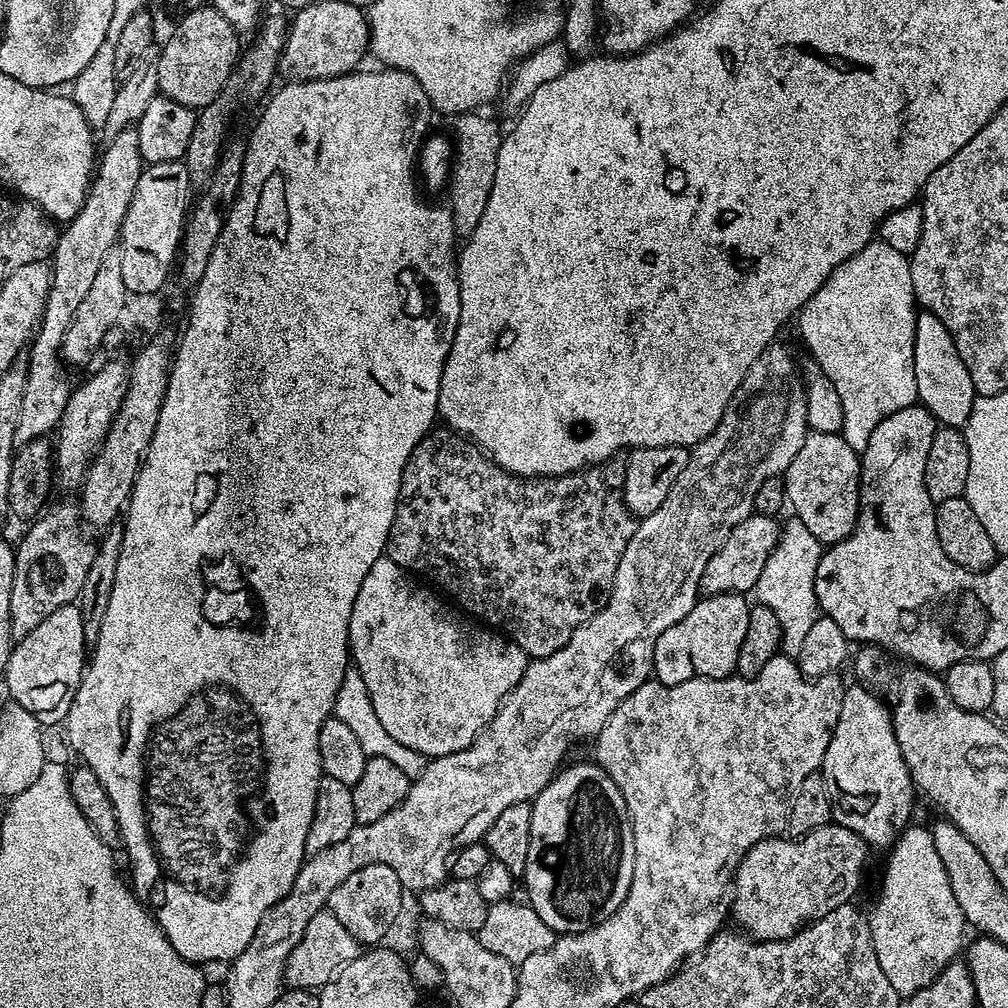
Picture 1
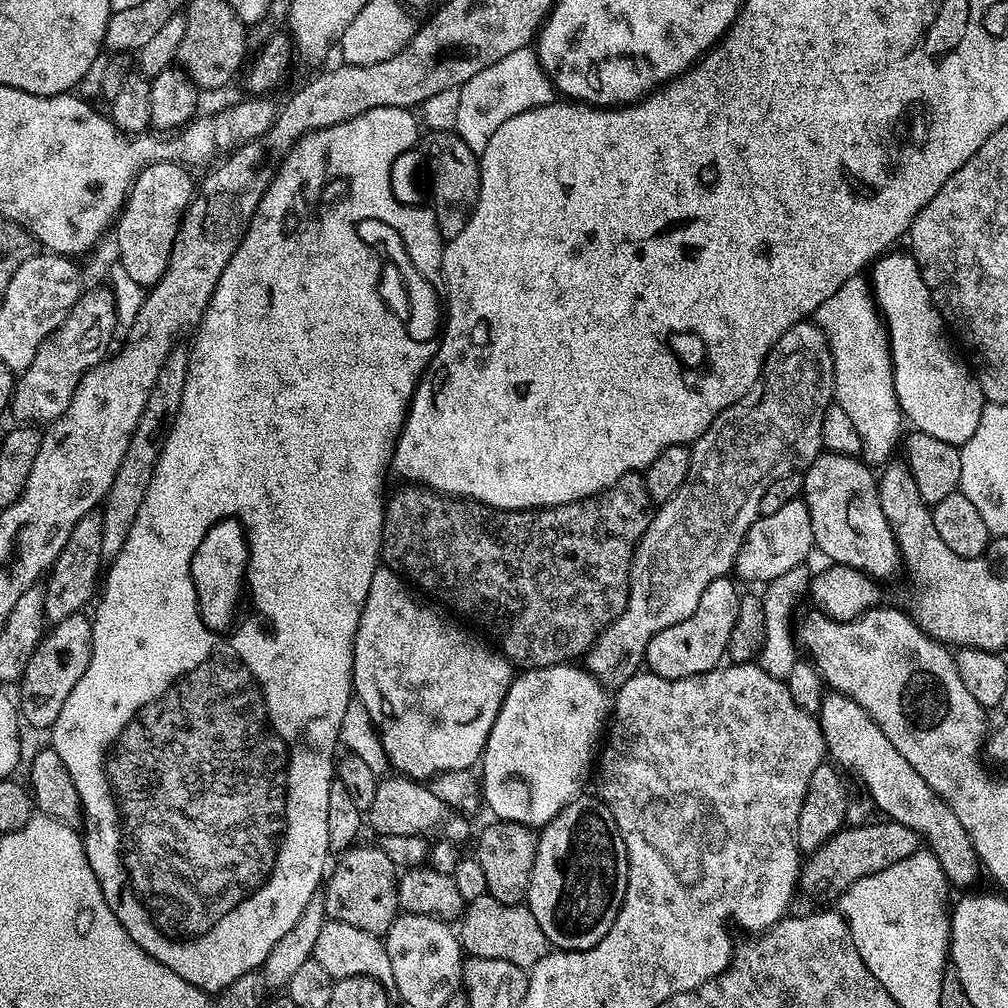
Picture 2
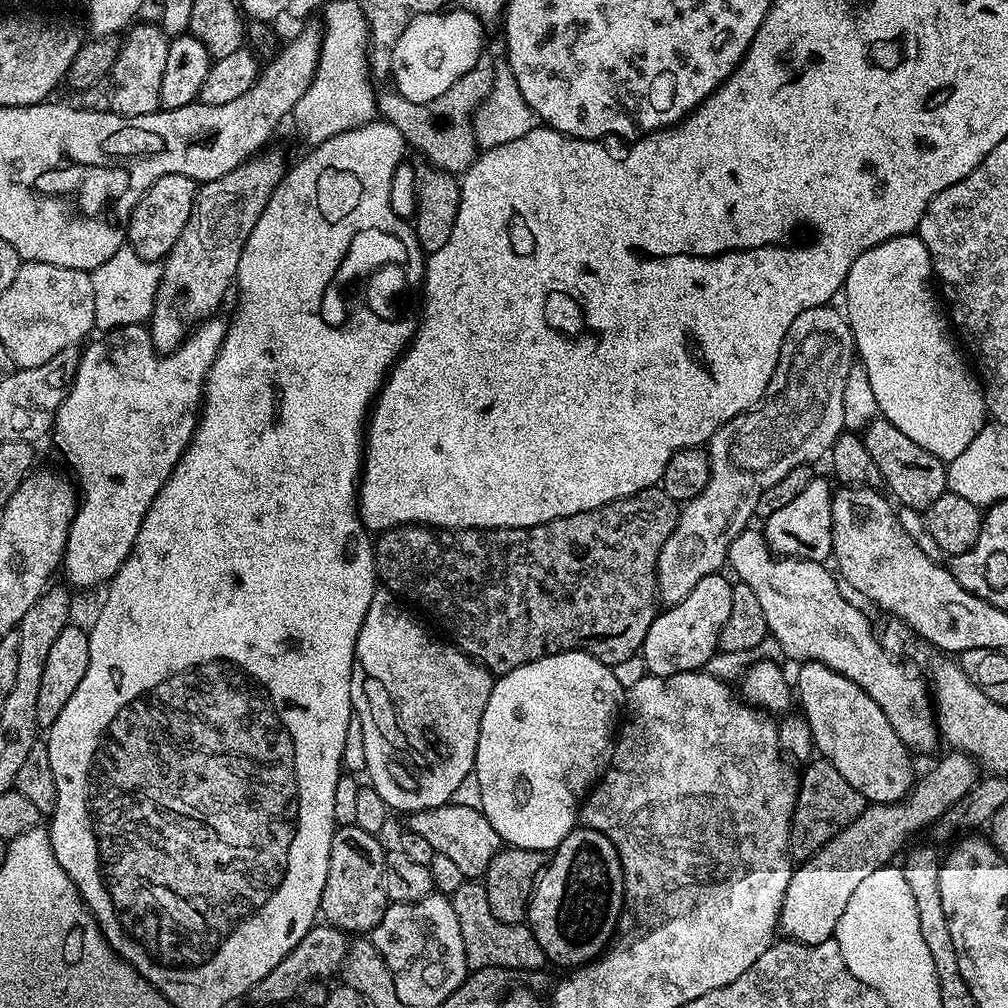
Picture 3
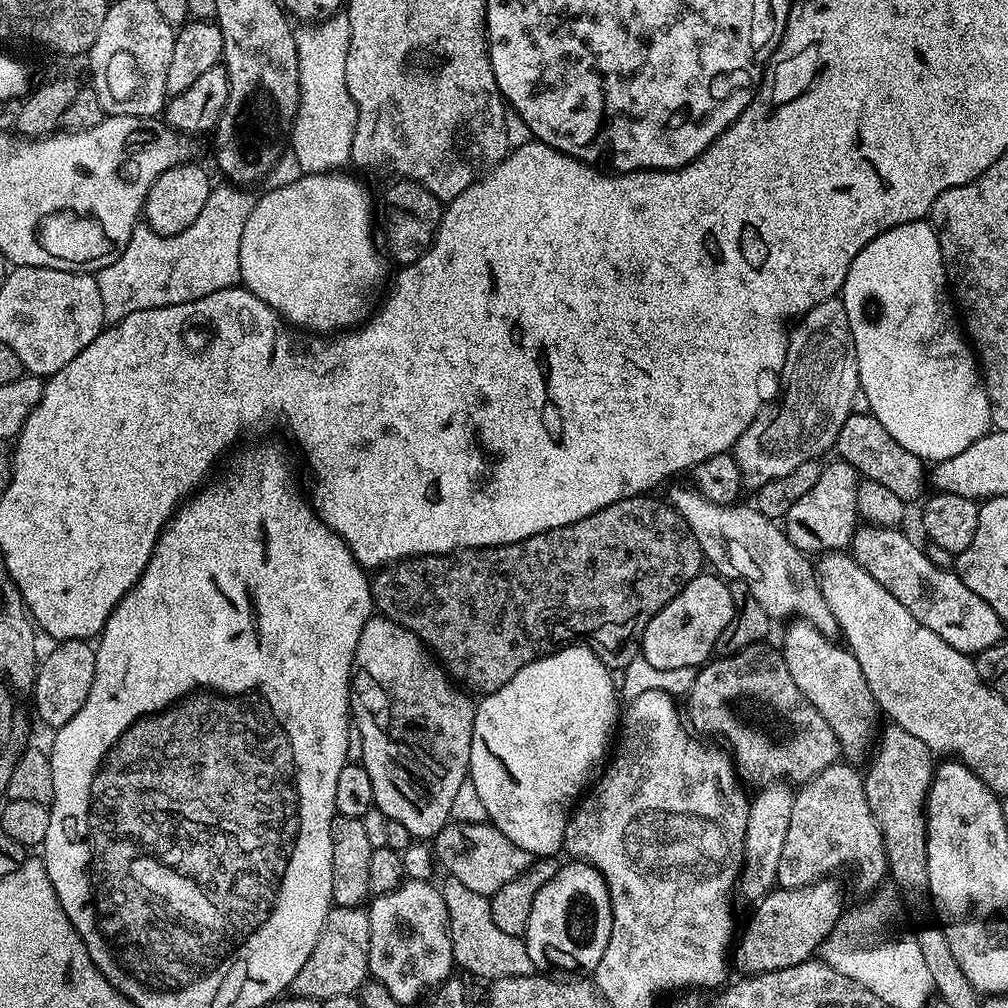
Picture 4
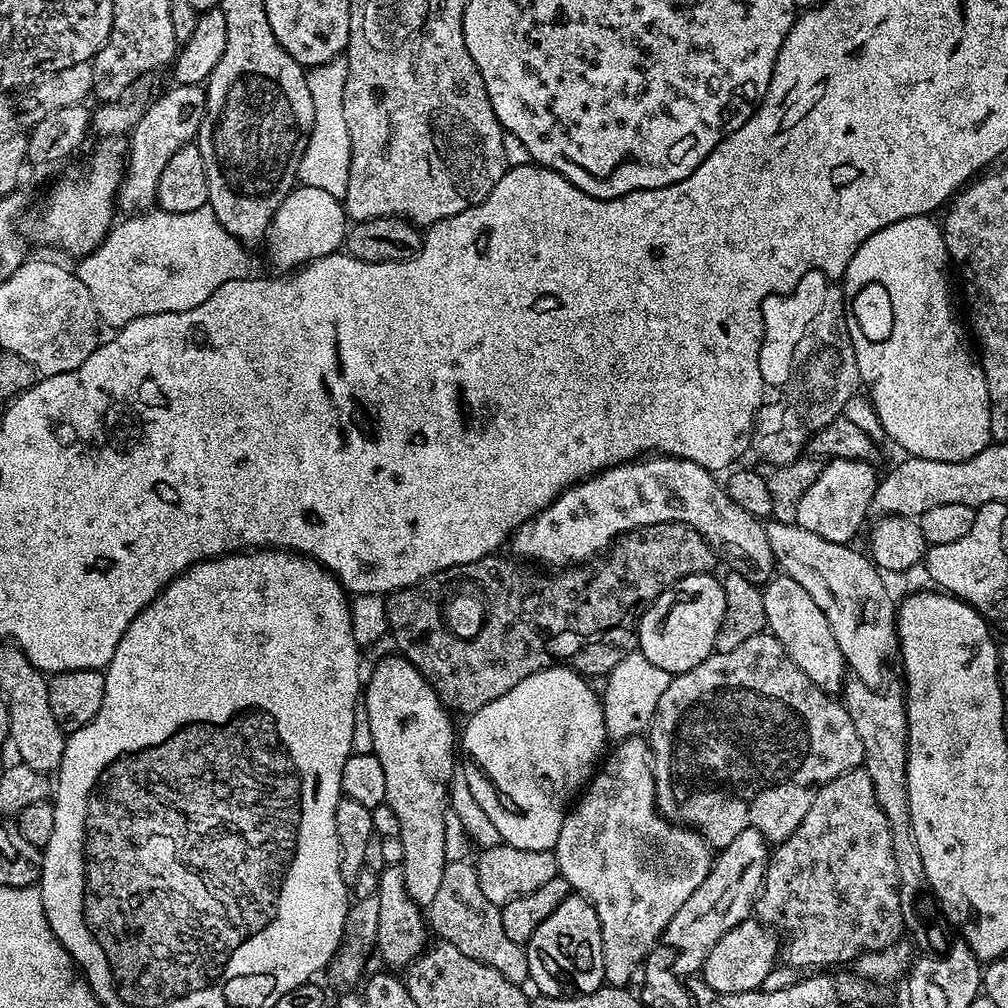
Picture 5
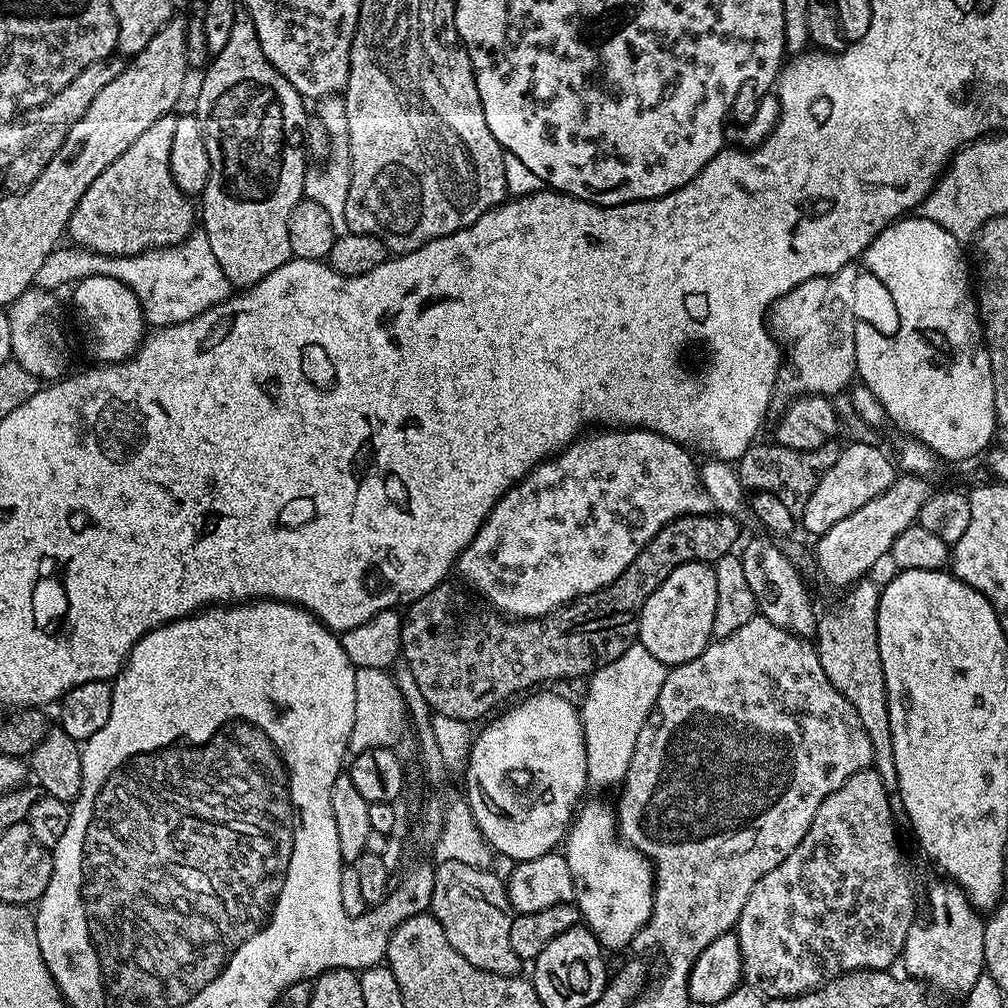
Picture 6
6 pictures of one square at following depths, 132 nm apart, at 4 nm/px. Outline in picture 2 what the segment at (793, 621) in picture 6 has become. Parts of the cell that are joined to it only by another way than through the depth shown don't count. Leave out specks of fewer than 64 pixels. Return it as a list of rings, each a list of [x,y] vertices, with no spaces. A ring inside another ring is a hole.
[[[829,691],[820,704],[818,719],[827,755],[849,777],[857,776],[864,783],[877,810],[884,812],[880,814],[914,830],[923,838],[927,851],[938,858],[938,866],[942,866],[949,885],[956,887],[957,884],[964,888],[960,890],[971,889],[975,885],[972,883],[982,876],[982,865],[974,850],[974,842],[970,842],[970,834],[966,834],[966,826],[958,822],[958,817],[947,802],[937,792],[930,790],[930,786],[926,786],[926,778],[922,778],[922,774],[918,774],[918,770],[914,770],[914,766],[910,766],[910,762],[898,754],[890,738],[882,734],[878,722],[874,722],[874,718],[870,718],[870,714],[866,714],[858,702],[833,691]]]

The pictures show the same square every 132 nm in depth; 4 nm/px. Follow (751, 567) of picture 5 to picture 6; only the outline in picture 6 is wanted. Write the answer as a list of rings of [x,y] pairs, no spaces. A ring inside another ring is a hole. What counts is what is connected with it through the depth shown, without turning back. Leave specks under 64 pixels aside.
[[[626,428],[623,430],[592,430],[572,441],[563,452],[555,458],[549,458],[543,464],[537,464],[531,472],[527,472],[511,490],[490,510],[486,522],[474,534],[470,546],[462,550],[462,554],[456,560],[454,568],[460,576],[469,584],[477,597],[483,598],[497,613],[508,618],[518,620],[539,620],[550,615],[555,608],[562,608],[572,603],[579,596],[588,596],[592,592],[602,590],[613,584],[619,576],[638,558],[638,554],[672,520],[679,516],[706,516],[713,511],[710,502],[710,494],[706,492],[700,481],[700,470],[697,461],[692,461],[693,453],[685,445],[676,444],[670,438],[666,438],[657,432],[648,432],[644,428]]]

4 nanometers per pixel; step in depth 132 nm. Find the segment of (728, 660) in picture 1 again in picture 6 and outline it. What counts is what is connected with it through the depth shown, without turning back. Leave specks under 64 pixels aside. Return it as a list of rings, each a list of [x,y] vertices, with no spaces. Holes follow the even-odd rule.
[[[690,562],[678,566],[640,607],[638,643],[646,646],[665,666],[690,662],[698,658],[713,639],[714,606],[718,606],[718,586],[714,586],[713,565]]]

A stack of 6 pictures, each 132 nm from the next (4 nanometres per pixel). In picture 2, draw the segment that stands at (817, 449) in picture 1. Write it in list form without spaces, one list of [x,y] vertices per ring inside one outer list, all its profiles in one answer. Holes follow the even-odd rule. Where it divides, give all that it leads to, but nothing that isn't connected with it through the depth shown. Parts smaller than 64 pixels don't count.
[[[824,450],[812,464],[803,469],[802,475],[802,499],[810,510],[810,524],[814,526],[814,548],[817,553],[821,552],[832,564],[850,566],[854,570],[865,572],[877,582],[885,582],[896,571],[901,571],[900,547],[890,530],[890,522],[886,522],[886,514],[882,514],[877,473],[863,459]]]

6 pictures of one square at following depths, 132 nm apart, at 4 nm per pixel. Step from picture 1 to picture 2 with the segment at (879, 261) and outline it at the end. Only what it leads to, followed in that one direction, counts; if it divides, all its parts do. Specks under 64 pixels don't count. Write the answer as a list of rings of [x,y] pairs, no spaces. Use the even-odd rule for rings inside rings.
[[[859,275],[842,282],[842,286],[838,286],[838,290],[834,290],[834,294],[830,294],[830,298],[822,302],[822,306],[818,306],[814,314],[814,322],[826,334],[834,362],[834,382],[836,383],[834,403],[842,406],[842,410],[846,410],[846,414],[854,421],[854,426],[858,429],[858,438],[862,438],[860,453],[864,463],[869,466],[887,465],[893,459],[892,451],[895,448],[897,451],[898,441],[902,436],[902,431],[900,432],[902,413],[894,390],[892,348],[888,344],[888,329],[884,327],[876,302],[872,298],[869,281],[863,275]]]

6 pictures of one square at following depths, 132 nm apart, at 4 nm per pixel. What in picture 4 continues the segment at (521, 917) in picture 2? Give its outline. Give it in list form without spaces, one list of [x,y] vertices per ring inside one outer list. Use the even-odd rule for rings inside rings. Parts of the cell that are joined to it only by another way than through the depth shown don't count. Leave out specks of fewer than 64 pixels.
[[[448,878],[442,884],[443,896],[448,915],[450,942],[457,969],[465,968],[474,976],[485,976],[488,982],[501,980],[507,976],[531,976],[537,971],[523,939],[514,934],[505,934],[494,922],[490,914],[490,899],[482,894],[474,894],[462,882]]]

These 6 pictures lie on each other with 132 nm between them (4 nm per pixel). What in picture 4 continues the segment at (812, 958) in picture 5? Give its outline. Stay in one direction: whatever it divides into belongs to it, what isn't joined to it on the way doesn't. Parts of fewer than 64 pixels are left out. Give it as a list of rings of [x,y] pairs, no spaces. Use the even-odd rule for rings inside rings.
[[[848,762],[826,766],[826,770],[795,789],[786,843],[778,861],[776,882],[779,887],[801,888],[831,877],[831,872],[839,868],[852,868],[857,886],[864,894],[872,894],[889,875],[882,830],[874,814],[870,814],[861,769],[844,763]]]

